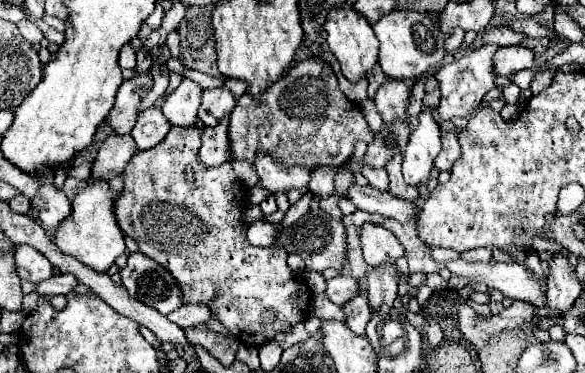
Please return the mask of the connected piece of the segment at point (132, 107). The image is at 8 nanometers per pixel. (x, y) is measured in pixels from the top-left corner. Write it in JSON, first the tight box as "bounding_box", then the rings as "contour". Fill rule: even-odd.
{"bounding_box":[107,75,153,135],"contour":[[[137,75],[137,77],[131,79],[131,81],[123,81],[121,87],[119,87],[119,91],[117,91],[115,105],[113,105],[113,109],[111,109],[109,117],[107,117],[109,127],[111,127],[113,133],[117,133],[117,135],[129,133],[129,131],[133,129],[133,125],[135,125],[135,119],[137,119],[137,115],[139,115],[139,113],[137,113],[137,107],[139,107],[139,103],[141,103],[141,99],[133,93],[133,89],[139,87],[139,85],[151,87],[153,81],[151,81],[149,75]]]}

